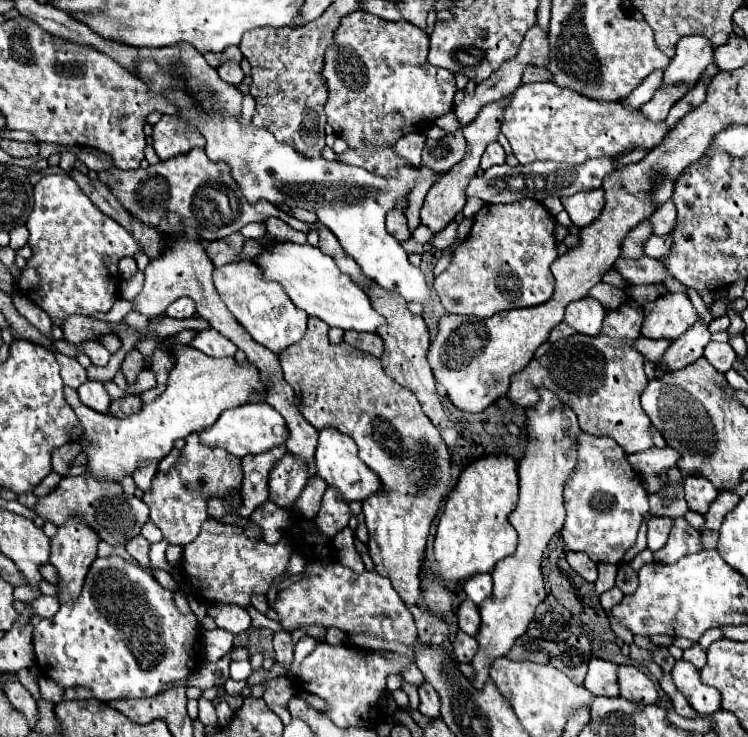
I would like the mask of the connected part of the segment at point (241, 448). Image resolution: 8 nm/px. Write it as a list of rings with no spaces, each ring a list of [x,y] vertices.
[[[262,401],[262,403],[248,403],[224,411],[210,429],[204,429],[200,433],[200,439],[204,445],[224,447],[228,453],[236,457],[244,457],[248,453],[262,453],[284,445],[284,441],[288,439],[288,427],[284,417],[276,409],[266,401]]]

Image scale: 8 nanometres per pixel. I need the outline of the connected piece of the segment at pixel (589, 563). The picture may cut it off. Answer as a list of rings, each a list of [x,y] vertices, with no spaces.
[[[566,551],[566,561],[570,563],[570,567],[580,575],[584,577],[586,581],[594,583],[596,577],[598,577],[598,571],[596,571],[596,563],[586,555],[586,553],[574,553],[574,551]]]

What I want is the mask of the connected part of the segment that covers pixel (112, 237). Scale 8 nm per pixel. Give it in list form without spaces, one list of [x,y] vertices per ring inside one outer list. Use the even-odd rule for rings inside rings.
[[[44,175],[34,185],[34,209],[28,215],[26,227],[30,231],[28,245],[32,249],[32,257],[26,261],[26,267],[20,273],[20,281],[16,285],[18,291],[46,311],[56,327],[62,327],[64,319],[70,315],[108,313],[118,299],[118,261],[122,257],[134,257],[140,251],[140,245],[132,233],[104,215],[68,175]]]

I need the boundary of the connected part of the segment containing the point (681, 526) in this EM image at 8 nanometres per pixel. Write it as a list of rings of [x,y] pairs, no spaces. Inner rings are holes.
[[[678,517],[674,519],[674,527],[670,531],[666,545],[654,553],[654,561],[656,563],[676,563],[684,555],[698,553],[698,551],[702,551],[700,531],[690,527],[684,517]]]

